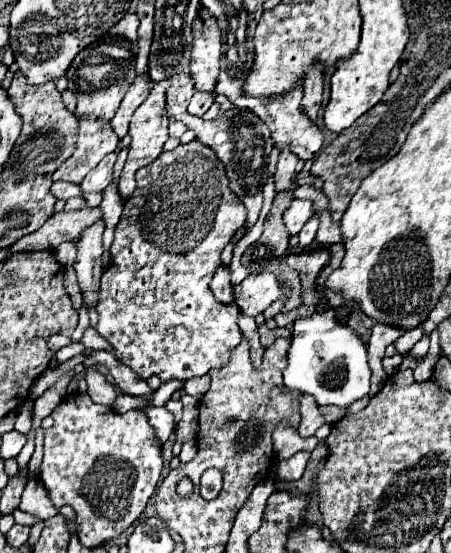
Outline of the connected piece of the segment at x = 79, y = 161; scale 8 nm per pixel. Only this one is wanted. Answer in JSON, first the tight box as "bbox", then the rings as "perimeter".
{"bbox":[54,118,118,184],"perimeter":[[[82,118],[78,128],[78,142],[74,154],[54,172],[54,180],[66,180],[80,184],[84,176],[98,166],[98,162],[114,152],[118,138],[110,124],[102,124],[96,118]]]}

